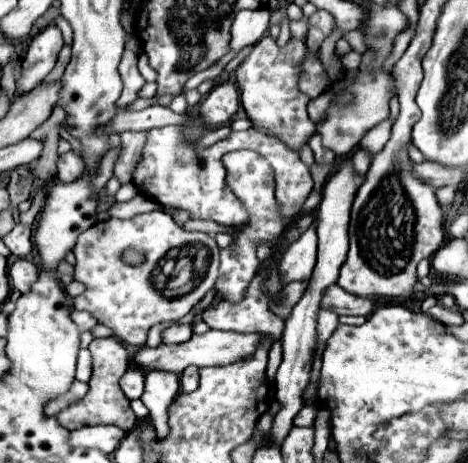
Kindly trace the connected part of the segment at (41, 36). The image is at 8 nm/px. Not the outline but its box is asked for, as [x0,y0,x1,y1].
[16,25,62,97]

